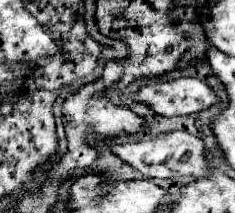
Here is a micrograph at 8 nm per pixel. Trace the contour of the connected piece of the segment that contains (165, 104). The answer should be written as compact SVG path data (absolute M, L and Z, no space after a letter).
M177 78L143 86L135 100L145 102L159 116L189 116L219 102L219 96L199 78Z

